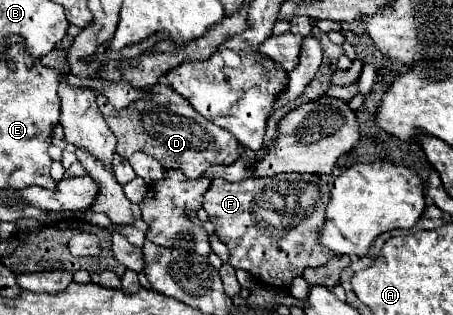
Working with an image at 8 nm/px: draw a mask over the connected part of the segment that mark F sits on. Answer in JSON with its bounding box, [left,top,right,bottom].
[203,174,335,288]

